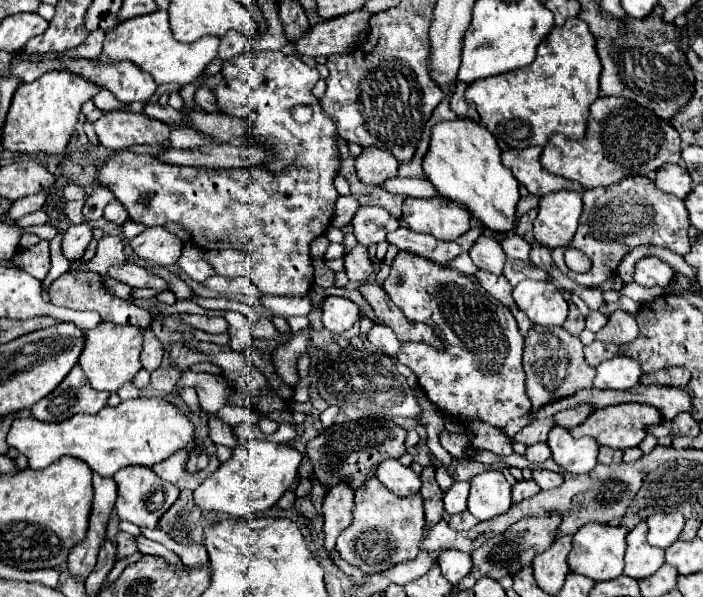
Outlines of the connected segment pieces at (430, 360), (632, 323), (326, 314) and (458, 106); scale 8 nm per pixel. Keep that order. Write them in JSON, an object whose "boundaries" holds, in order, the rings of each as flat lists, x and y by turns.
{"boundaries":[[[398,251,398,255,392,261,390,275,382,283,382,287,410,321,434,327,434,331,446,345,444,351,436,351,424,343,402,343,402,349,398,353,398,359,416,373,418,383,424,389,426,397,440,411,450,413,460,421,480,419,502,429,510,419,522,417,532,409,532,403,526,395,524,369,522,369,524,337,520,335,516,319,510,313,510,309,492,299,476,279,452,267,442,267,412,251]],[[614,311,608,317,608,323,596,333,598,341,614,343,614,345,628,345,638,337,636,319,624,311]],[[330,295,322,303,322,323,328,331,340,335,348,331,360,317,360,309,354,301,340,297,340,295]],[[456,81,456,87,454,87,454,93,450,95,450,109,458,115,458,117,462,117,462,119,472,119,472,121,476,121,476,113,470,109,470,105,466,103,466,99,464,99,464,91,466,91,466,83,460,83,460,81]]]}

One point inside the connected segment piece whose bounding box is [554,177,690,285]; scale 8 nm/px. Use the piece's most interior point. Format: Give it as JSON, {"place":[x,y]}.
{"place":[633,212]}

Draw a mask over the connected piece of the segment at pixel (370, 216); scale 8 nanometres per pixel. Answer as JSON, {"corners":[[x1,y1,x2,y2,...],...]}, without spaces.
{"corners":[[360,206,352,217,352,227,358,243,370,247,386,241,388,231,400,227,400,221,379,206]]}

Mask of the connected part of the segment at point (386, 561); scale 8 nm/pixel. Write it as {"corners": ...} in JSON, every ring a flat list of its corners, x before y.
{"corners":[[372,477,356,491,352,513,354,519,350,527,342,531,336,543,340,557,350,565,362,569,366,575,374,575,418,555,424,533,424,509,420,493,412,497,398,497,388,491,376,477]]}

